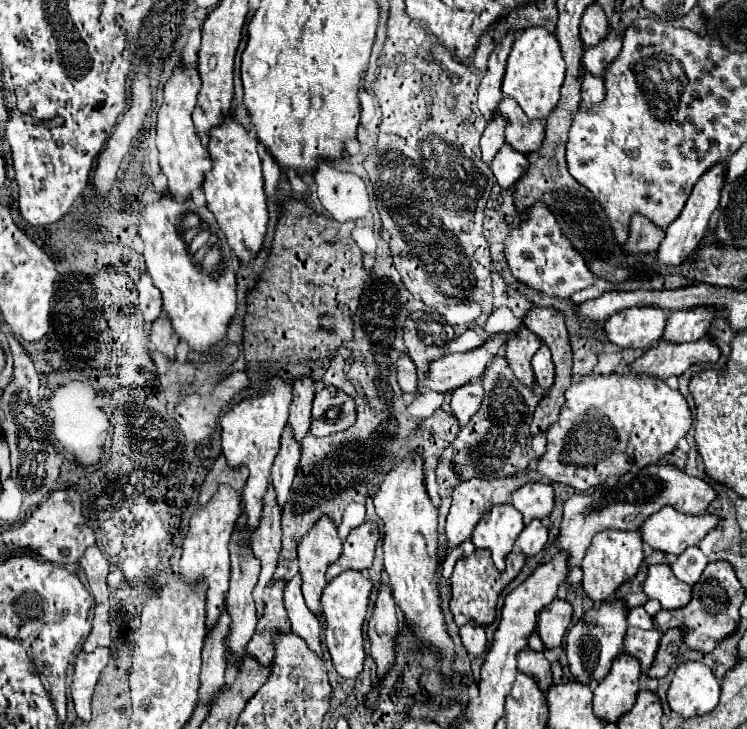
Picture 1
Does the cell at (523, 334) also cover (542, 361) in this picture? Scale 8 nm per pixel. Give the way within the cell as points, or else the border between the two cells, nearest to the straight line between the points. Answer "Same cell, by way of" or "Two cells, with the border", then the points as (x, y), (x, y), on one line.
Two cells, with the border (536, 385), (536, 378), (534, 375), (534, 370), (532, 369), (531, 362), (532, 357), (536, 354), (536, 351), (540, 349), (541, 344)

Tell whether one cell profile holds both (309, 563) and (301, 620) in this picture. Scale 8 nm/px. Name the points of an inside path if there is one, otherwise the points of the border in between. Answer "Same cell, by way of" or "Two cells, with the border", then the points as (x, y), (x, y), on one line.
Two cells, with the border (299, 574), (301, 575), (301, 590), (306, 605), (308, 606), (308, 609), (311, 609), (313, 611), (313, 614), (317, 617)

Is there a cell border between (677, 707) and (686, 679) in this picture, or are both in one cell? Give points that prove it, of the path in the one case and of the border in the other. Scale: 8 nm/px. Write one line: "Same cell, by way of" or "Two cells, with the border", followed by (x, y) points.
Same cell, by way of (680, 693)

